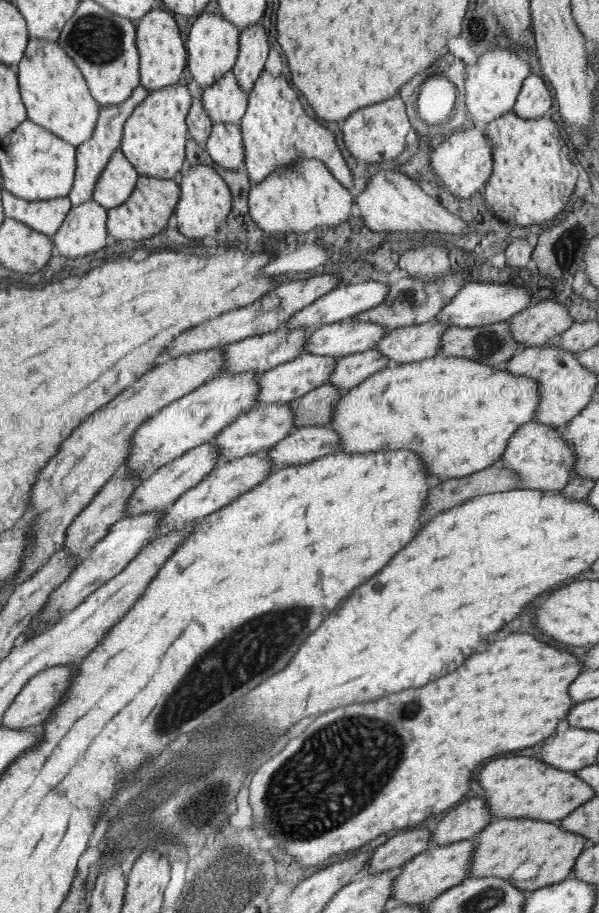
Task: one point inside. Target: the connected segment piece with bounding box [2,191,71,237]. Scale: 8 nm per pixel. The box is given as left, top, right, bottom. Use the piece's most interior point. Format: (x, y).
(45, 216)

